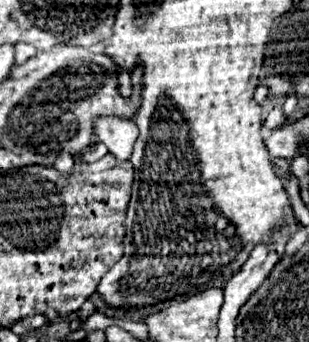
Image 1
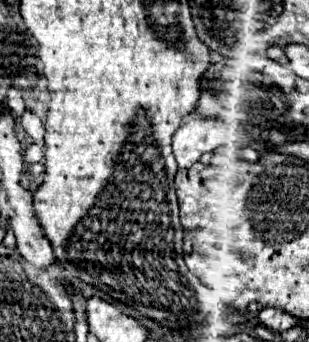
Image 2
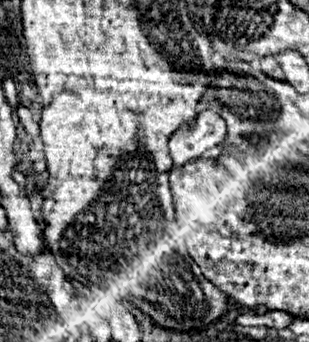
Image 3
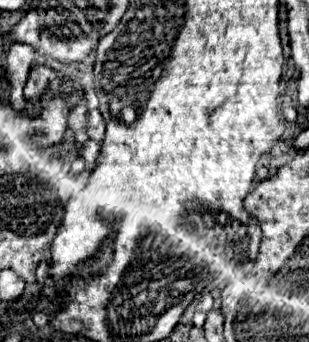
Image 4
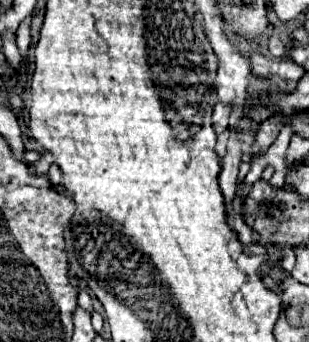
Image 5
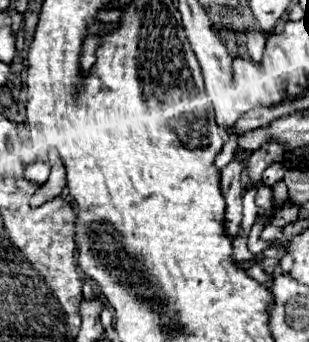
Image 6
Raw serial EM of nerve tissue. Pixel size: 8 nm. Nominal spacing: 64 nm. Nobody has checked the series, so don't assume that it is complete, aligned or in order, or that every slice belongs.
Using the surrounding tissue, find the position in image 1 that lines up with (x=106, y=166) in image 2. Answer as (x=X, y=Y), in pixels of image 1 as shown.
(x=200, y=168)

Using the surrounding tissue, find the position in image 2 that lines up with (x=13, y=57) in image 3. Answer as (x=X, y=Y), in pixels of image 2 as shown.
(x=17, y=58)

